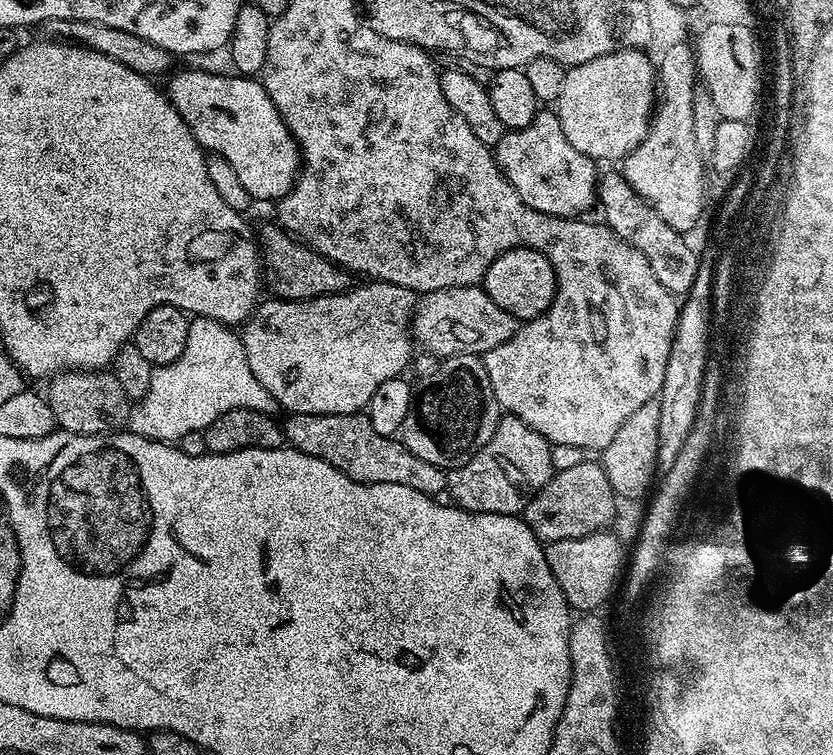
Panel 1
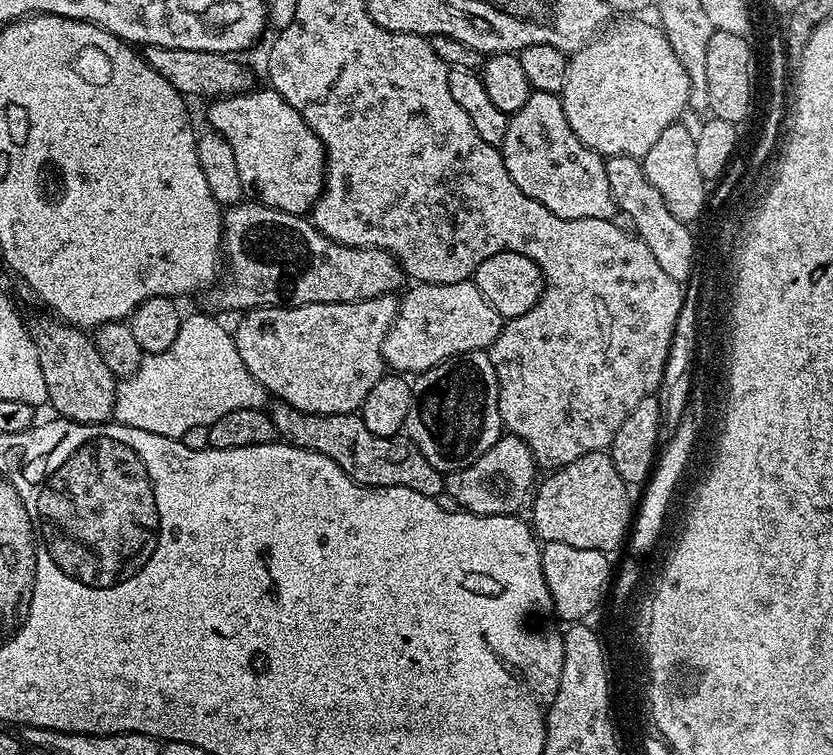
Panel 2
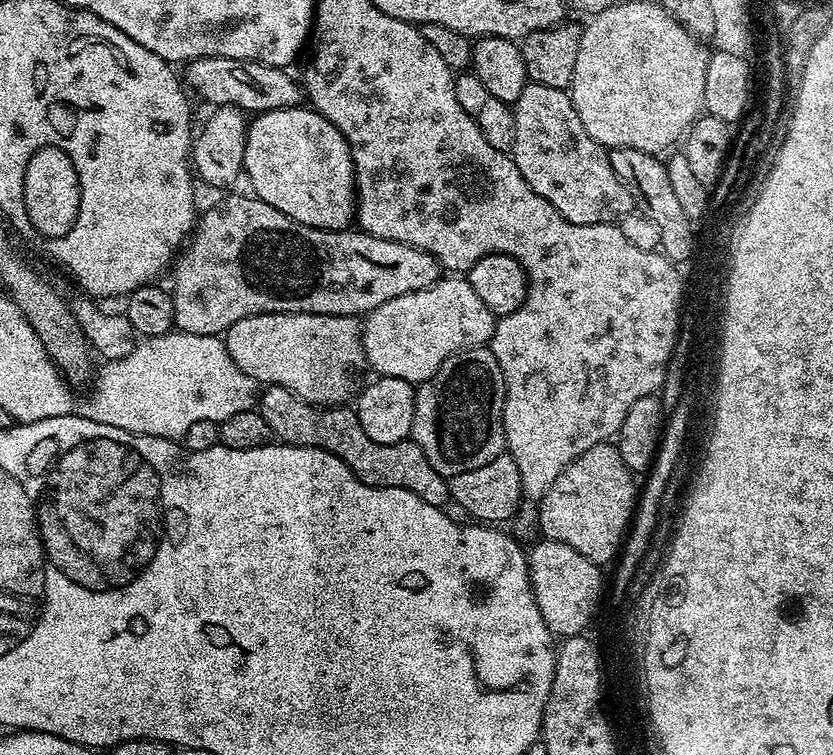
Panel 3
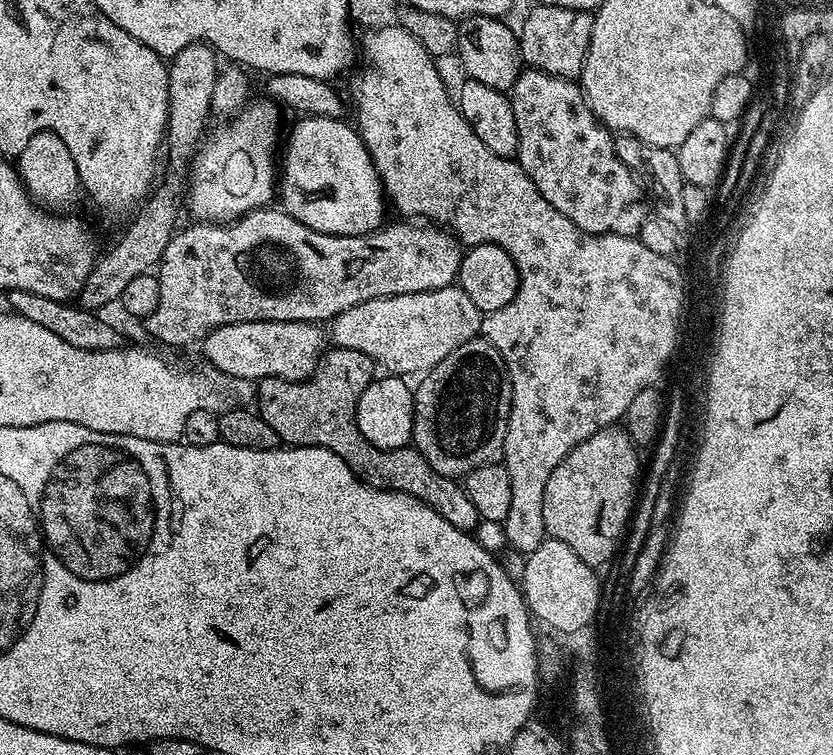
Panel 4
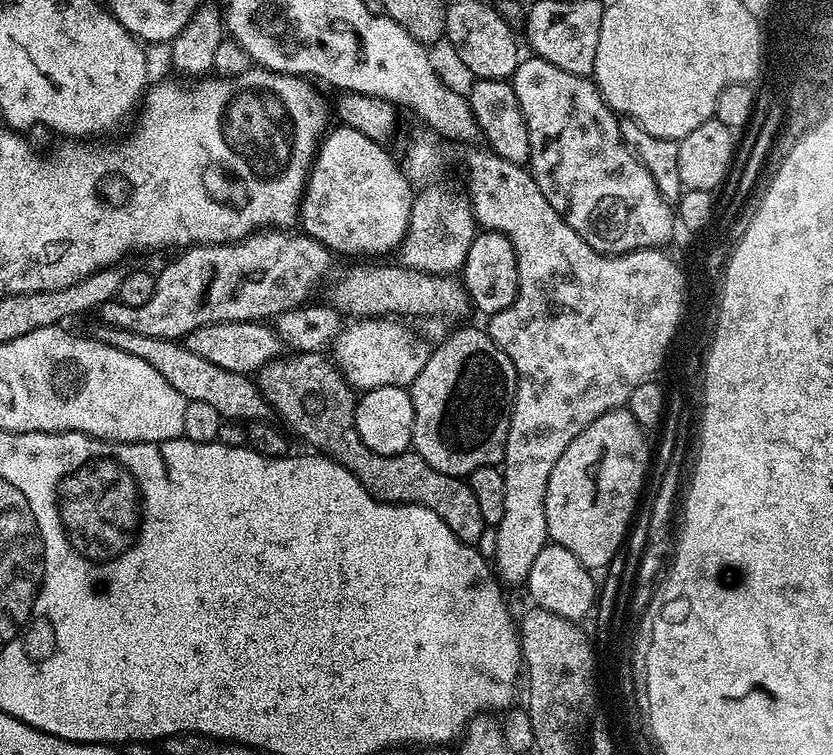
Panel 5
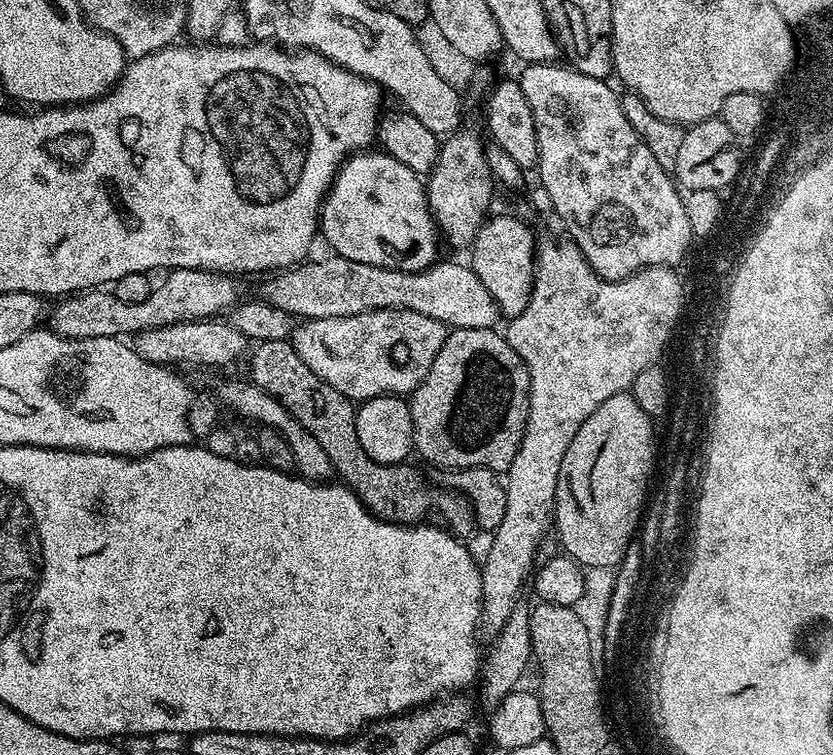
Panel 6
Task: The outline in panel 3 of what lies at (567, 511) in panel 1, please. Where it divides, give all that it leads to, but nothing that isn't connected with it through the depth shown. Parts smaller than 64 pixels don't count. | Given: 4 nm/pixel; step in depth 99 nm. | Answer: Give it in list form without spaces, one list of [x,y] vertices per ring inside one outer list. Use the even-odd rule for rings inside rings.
[[[605,442],[586,450],[558,474],[554,486],[538,502],[538,532],[543,539],[562,542],[601,566],[619,557],[636,510],[638,484],[622,462],[615,443]]]

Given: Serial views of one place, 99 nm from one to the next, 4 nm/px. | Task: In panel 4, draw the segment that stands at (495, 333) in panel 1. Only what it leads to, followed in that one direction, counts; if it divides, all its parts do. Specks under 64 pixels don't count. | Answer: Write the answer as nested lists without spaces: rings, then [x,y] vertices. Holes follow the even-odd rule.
[[[449,286],[433,292],[379,296],[358,306],[350,306],[350,310],[338,314],[330,321],[332,327],[330,340],[337,348],[349,348],[366,354],[379,367],[381,364],[385,373],[401,378],[413,378],[412,376],[427,374],[434,366],[438,366],[438,362],[442,362],[442,358],[446,358],[446,354],[458,350],[458,346],[477,339],[482,328],[480,320],[482,314],[478,306],[474,306],[474,302],[466,298],[466,294],[459,286]]]

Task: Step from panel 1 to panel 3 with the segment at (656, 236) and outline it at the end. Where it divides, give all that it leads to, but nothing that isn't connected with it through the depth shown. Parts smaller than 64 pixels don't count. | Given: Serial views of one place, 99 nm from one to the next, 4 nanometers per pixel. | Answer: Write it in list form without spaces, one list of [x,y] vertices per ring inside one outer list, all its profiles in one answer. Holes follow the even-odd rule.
[[[618,146],[608,149],[610,166],[614,166],[614,174],[618,174],[620,181],[630,190],[633,201],[640,204],[648,211],[654,227],[660,231],[659,251],[663,252],[673,262],[685,262],[693,259],[692,251],[696,248],[696,232],[692,229],[694,220],[682,210],[678,198],[670,186],[670,174],[668,165],[659,155],[646,150],[634,150],[630,146]]]

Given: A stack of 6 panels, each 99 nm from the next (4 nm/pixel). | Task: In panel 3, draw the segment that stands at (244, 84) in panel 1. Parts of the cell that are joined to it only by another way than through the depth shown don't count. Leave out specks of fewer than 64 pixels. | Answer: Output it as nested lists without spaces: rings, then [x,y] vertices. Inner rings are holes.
[[[297,106],[295,108],[275,108],[269,112],[253,115],[248,120],[248,133],[244,142],[244,170],[243,175],[248,176],[248,184],[251,195],[256,199],[274,206],[282,214],[286,214],[294,222],[305,224],[311,228],[326,228],[330,232],[338,232],[347,229],[354,220],[354,209],[356,206],[356,170],[352,162],[352,149],[348,147],[344,136],[321,114],[311,106]]]

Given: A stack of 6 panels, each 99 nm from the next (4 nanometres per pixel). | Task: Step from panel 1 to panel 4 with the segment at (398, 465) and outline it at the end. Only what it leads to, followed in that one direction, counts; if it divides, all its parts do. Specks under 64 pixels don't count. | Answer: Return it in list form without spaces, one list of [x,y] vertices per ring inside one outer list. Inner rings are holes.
[[[332,346],[321,355],[316,371],[306,380],[283,380],[277,376],[267,376],[259,381],[255,385],[255,407],[285,445],[330,450],[338,454],[346,466],[350,466],[362,483],[385,492],[401,492],[418,498],[430,506],[430,510],[442,514],[450,526],[458,526],[458,530],[463,532],[472,532],[481,519],[459,479],[438,474],[438,470],[434,470],[434,466],[430,466],[430,462],[426,462],[424,455],[414,446],[379,448],[366,442],[362,430],[358,430],[358,398],[362,398],[362,390],[366,390],[366,386],[374,379],[372,368],[374,362],[366,354]]]

